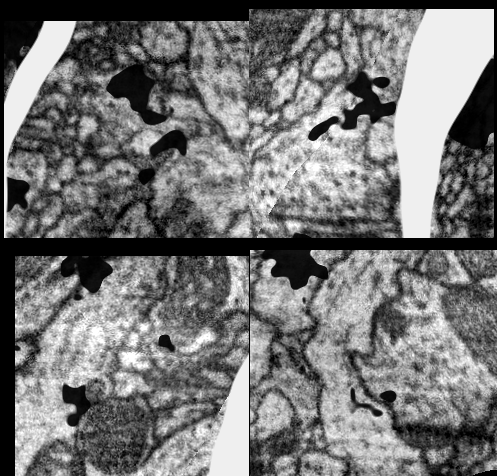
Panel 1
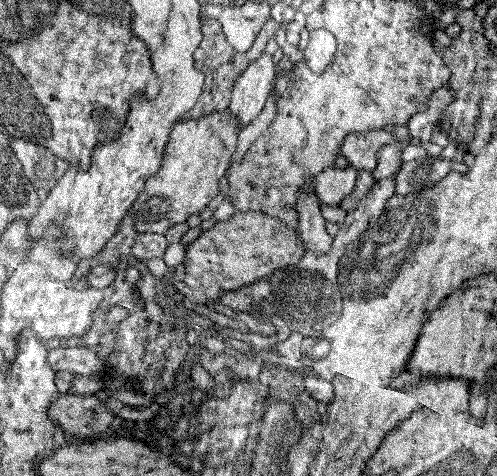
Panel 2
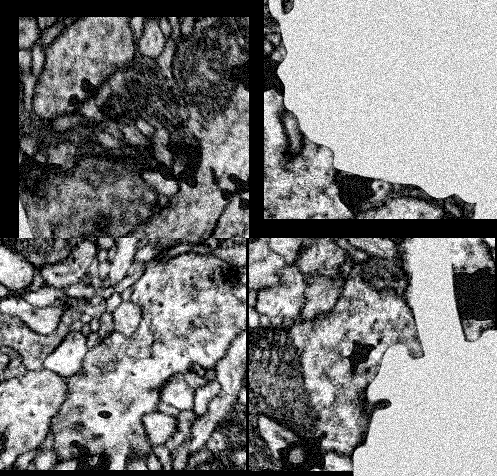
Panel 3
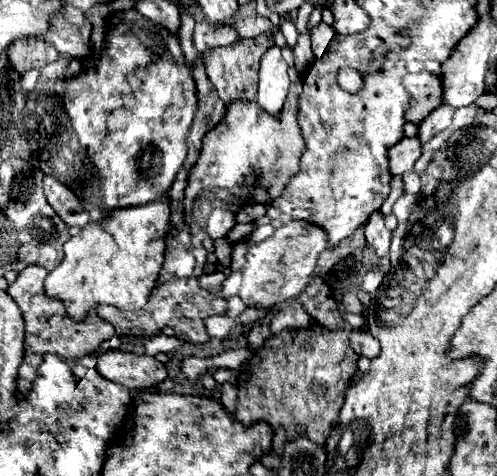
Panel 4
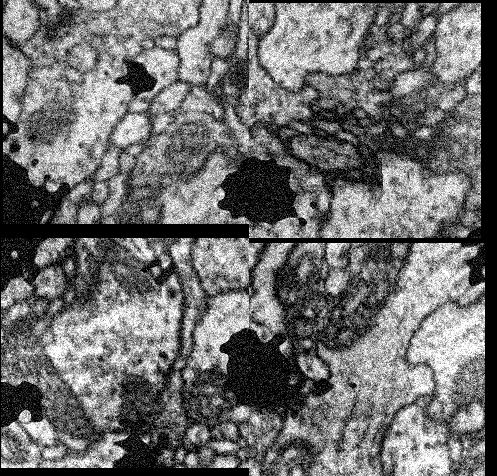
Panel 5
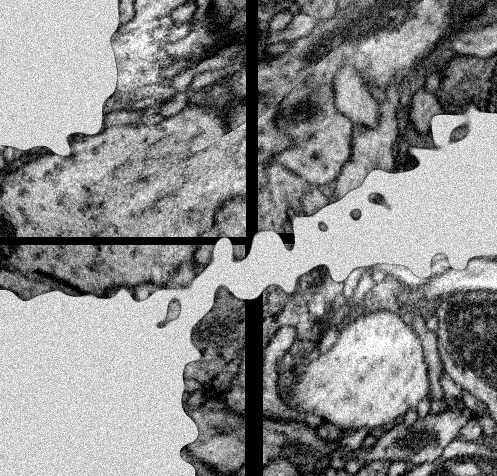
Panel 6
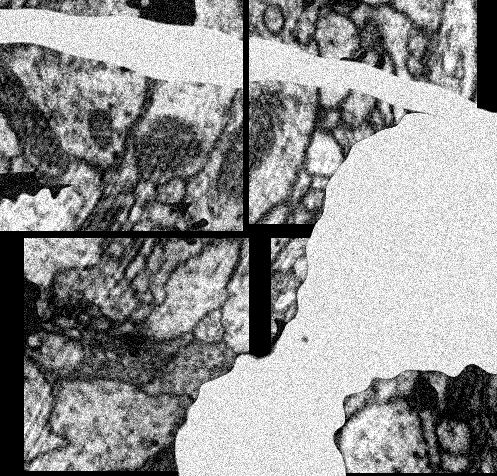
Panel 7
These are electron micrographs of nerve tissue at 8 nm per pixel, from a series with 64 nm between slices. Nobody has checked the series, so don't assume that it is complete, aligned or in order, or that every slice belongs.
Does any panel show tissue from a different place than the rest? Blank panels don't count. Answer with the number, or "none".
6

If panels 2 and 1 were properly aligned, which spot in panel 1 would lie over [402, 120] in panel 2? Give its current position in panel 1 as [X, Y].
[268, 134]

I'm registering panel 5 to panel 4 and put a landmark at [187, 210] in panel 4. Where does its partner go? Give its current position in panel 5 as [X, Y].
[182, 401]

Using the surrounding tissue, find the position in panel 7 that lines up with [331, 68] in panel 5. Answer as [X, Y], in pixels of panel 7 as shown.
[77, 261]

